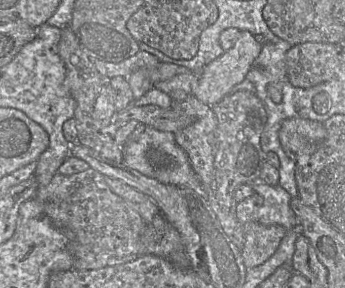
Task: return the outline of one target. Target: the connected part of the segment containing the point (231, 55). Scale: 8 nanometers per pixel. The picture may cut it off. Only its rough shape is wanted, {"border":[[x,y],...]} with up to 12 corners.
{"border":[[240,31],[198,72],[194,97],[218,103],[246,79],[262,46]]}

